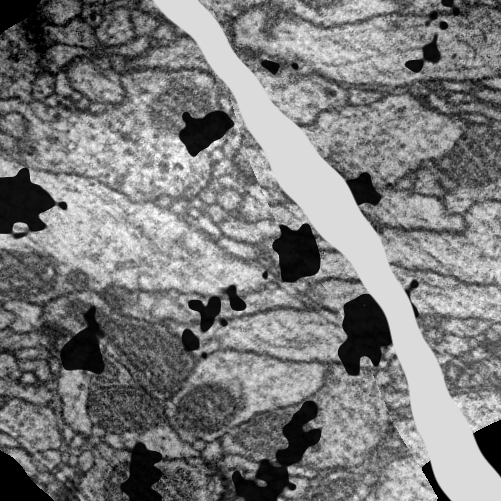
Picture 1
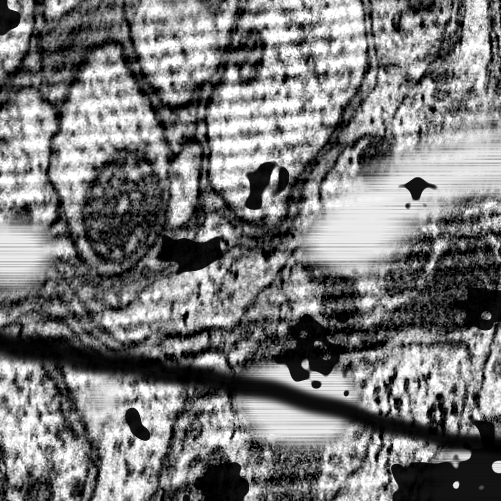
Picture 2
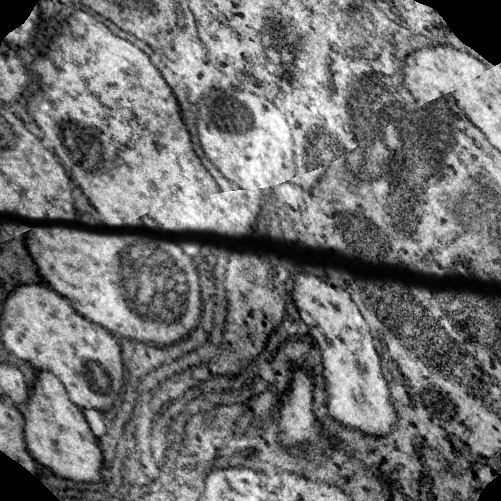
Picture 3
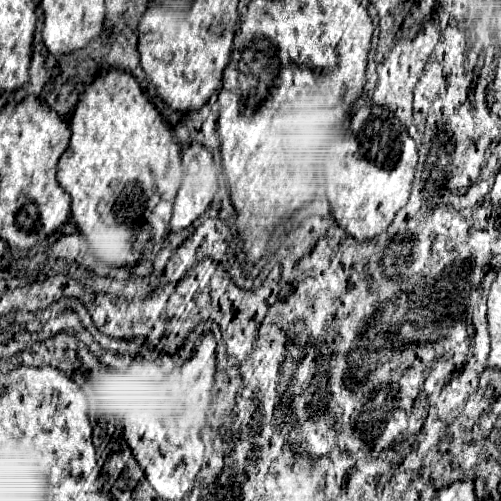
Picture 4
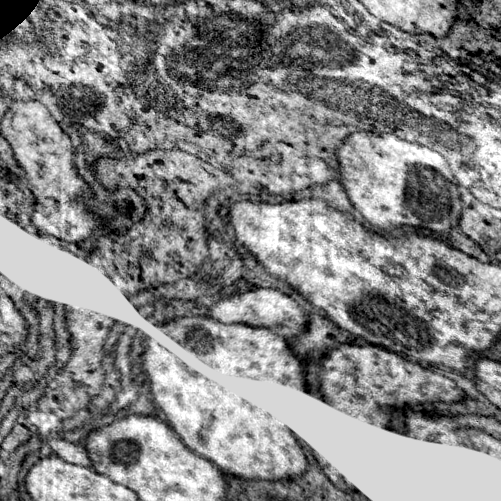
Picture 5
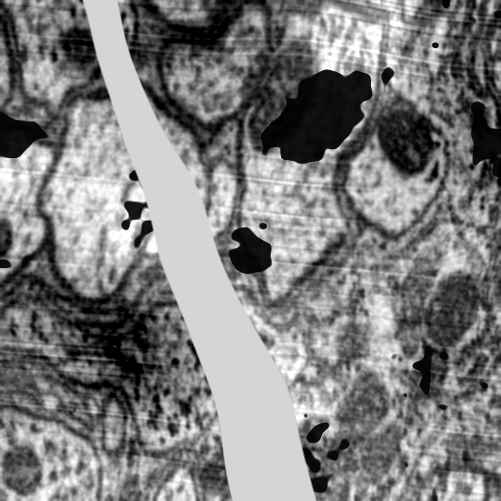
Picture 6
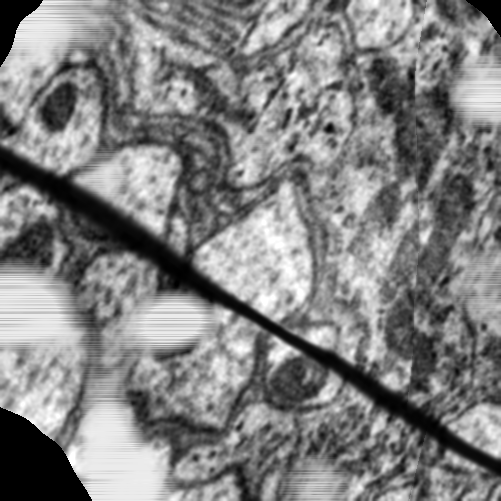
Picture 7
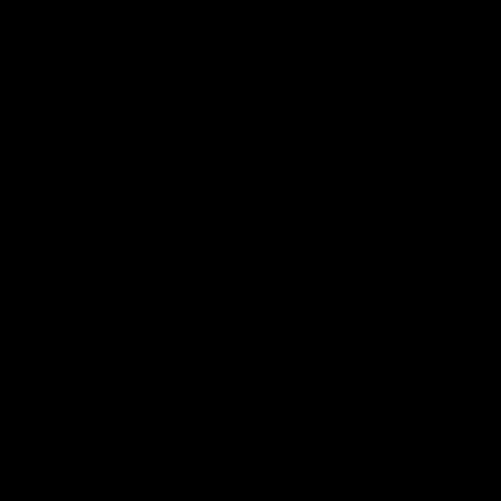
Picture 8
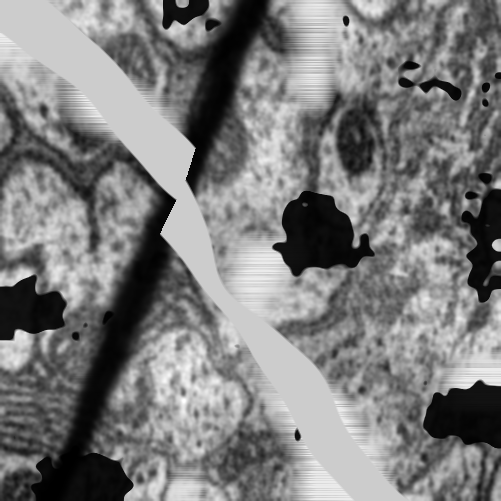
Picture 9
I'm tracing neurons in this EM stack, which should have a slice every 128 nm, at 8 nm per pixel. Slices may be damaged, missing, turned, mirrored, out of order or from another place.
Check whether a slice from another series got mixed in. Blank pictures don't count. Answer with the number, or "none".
1

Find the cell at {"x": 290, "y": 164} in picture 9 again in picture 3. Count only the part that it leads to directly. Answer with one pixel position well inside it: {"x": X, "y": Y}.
{"x": 113, "y": 121}

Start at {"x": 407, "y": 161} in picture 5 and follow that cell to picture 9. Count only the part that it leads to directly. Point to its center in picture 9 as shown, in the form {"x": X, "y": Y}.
{"x": 350, "y": 176}

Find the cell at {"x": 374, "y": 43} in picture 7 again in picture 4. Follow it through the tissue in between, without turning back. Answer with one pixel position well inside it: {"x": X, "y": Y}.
{"x": 162, "y": 427}

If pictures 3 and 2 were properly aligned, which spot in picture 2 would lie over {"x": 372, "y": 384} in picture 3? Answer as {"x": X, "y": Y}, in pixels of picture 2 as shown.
{"x": 194, "y": 401}

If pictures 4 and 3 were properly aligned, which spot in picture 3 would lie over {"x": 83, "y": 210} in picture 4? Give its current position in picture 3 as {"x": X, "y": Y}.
{"x": 133, "y": 328}

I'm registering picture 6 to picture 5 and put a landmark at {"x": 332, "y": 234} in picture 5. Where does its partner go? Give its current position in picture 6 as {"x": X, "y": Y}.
{"x": 302, "y": 187}

